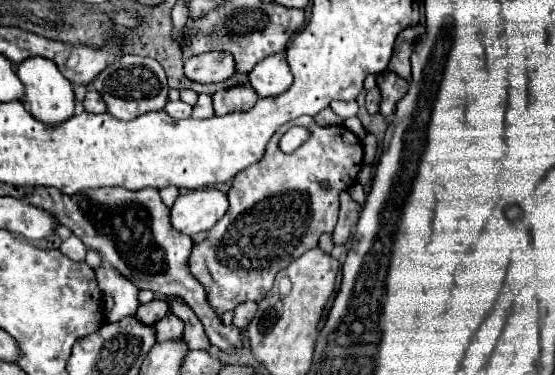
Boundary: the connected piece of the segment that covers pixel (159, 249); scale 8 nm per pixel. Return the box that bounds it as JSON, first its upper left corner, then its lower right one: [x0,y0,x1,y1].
[29,186,241,354]

